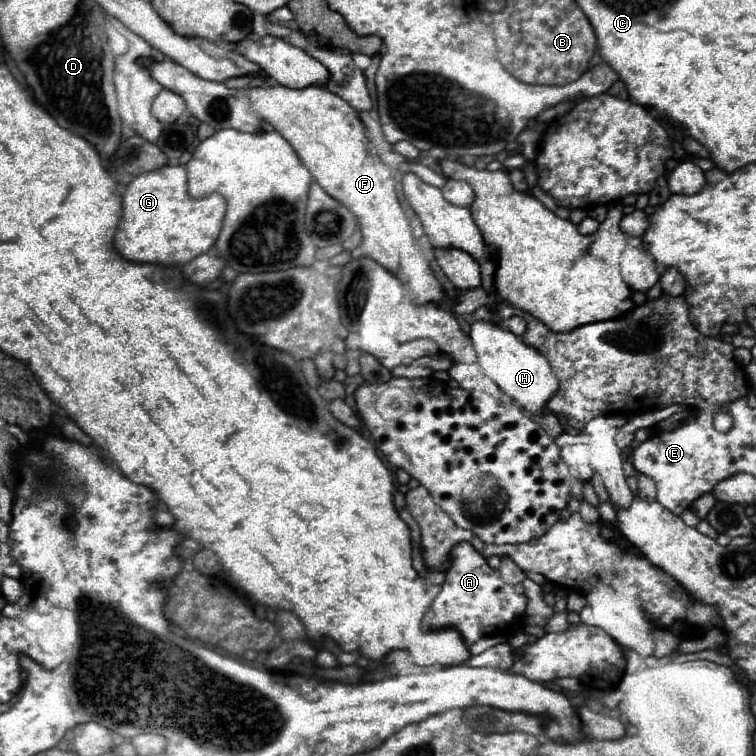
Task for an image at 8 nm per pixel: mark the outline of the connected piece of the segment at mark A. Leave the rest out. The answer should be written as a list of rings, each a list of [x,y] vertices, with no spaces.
[[[458,543],[452,549],[450,559],[452,565],[446,569],[446,581],[442,585],[442,591],[424,615],[424,627],[434,631],[452,627],[462,635],[466,645],[472,645],[484,635],[492,635],[514,625],[514,621],[524,615],[526,595],[520,595],[514,591],[512,585],[506,585],[500,579],[498,571],[490,569],[486,559],[470,543]]]

